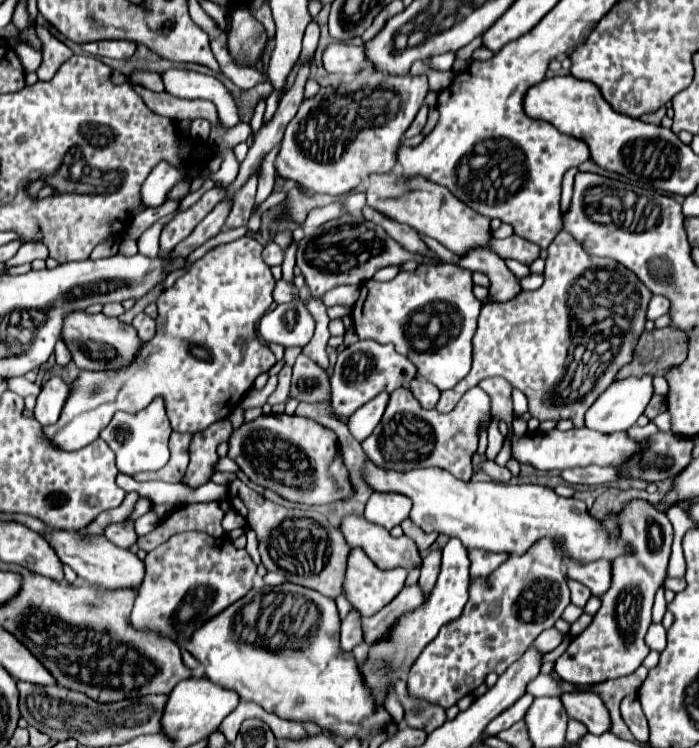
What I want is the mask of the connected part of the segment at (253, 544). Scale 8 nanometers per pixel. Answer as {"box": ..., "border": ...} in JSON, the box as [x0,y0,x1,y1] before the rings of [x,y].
{"box":[246,529,260,565],"border":[[[250,529],[250,531],[246,533],[246,537],[248,537],[248,545],[246,545],[246,551],[248,551],[248,555],[252,557],[252,561],[254,561],[256,565],[260,565],[260,554],[258,550],[258,541],[256,541],[256,533]]]}

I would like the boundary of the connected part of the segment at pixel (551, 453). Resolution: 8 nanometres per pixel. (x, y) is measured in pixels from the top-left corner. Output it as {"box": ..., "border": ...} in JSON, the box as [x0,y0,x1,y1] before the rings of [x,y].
{"box":[512,429,648,471],"border":[[[570,429],[570,431],[548,431],[548,433],[534,433],[526,435],[522,439],[512,437],[512,457],[520,463],[530,463],[536,469],[542,471],[564,471],[574,467],[588,467],[588,465],[622,465],[622,461],[628,461],[628,457],[636,455],[640,449],[648,445],[646,439],[636,441],[628,433],[596,433],[592,429]]]}

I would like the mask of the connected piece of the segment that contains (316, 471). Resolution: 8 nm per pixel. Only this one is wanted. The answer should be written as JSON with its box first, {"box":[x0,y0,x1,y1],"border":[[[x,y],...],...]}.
{"box":[228,413,356,505],"border":[[[280,413],[262,415],[244,423],[230,437],[228,457],[238,463],[252,483],[272,489],[294,503],[326,505],[332,501],[346,501],[356,493],[340,457],[336,433],[306,417]]]}

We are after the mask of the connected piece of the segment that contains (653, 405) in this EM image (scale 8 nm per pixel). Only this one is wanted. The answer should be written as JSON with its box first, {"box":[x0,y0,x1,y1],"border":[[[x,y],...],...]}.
{"box":[644,391,668,419],"border":[[[654,391],[654,397],[652,397],[652,401],[648,403],[644,415],[646,415],[648,419],[654,419],[656,415],[660,415],[660,413],[666,411],[666,405],[668,405],[668,401],[664,401],[664,397],[662,397],[662,395],[656,395],[656,391]]]}

